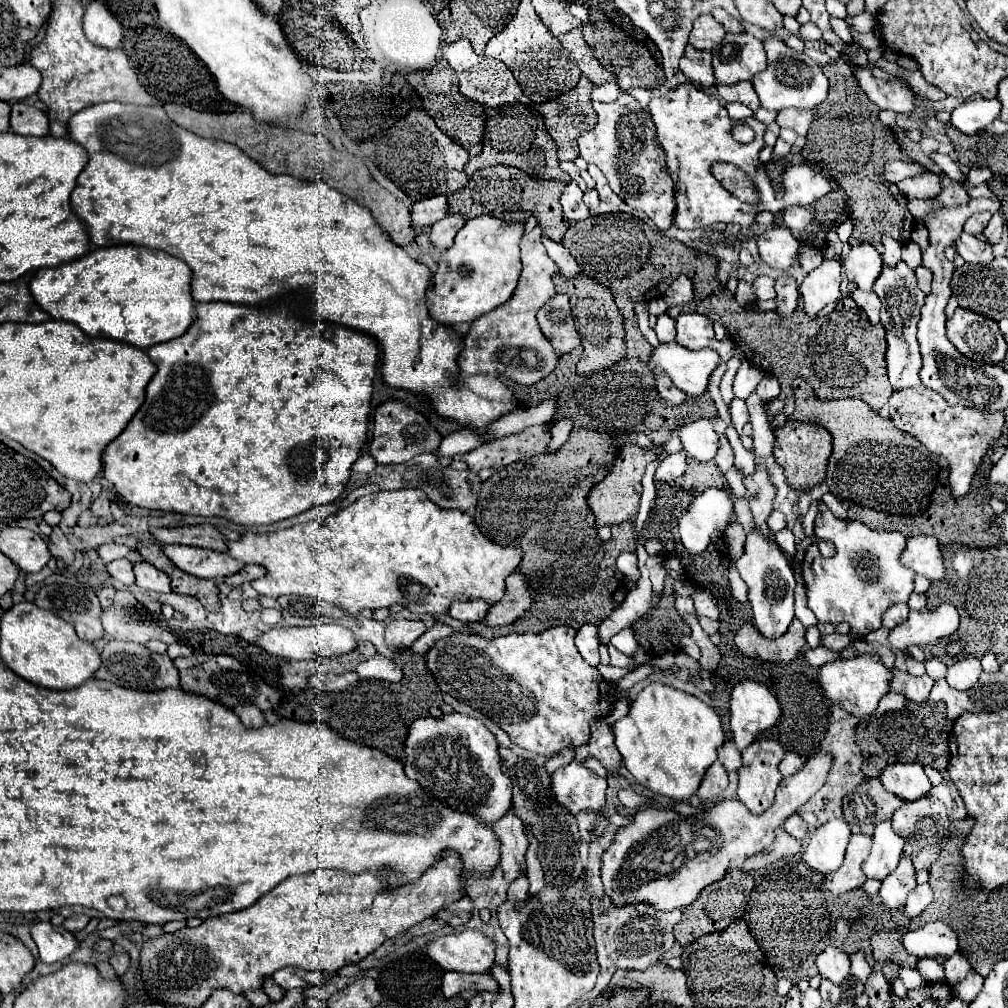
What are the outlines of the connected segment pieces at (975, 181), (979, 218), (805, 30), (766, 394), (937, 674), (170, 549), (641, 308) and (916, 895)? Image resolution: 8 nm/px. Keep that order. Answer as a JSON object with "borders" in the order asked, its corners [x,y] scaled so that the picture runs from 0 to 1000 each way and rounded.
{"borders":[[[[974,166],[974,168],[962,168],[962,170],[958,172],[958,176],[956,176],[956,180],[952,180],[952,184],[954,184],[956,188],[964,188],[964,186],[980,180],[982,176],[984,176],[984,170],[982,170],[982,168],[976,168],[976,166]]],[[[974,209],[974,211],[968,211],[964,215],[960,215],[958,223],[956,223],[956,229],[962,231],[962,233],[968,233],[968,231],[974,231],[974,227],[978,225],[978,221],[982,219],[984,211],[982,209]]],[[[800,23],[800,25],[794,25],[792,35],[796,39],[800,39],[800,41],[812,41],[815,37],[815,31],[808,23]]],[[[758,372],[758,376],[754,378],[750,390],[752,390],[752,394],[754,394],[756,398],[766,398],[766,396],[770,396],[770,394],[774,392],[774,380],[772,380],[772,376],[766,374],[766,372]]],[[[923,654],[923,656],[919,656],[919,668],[925,674],[935,674],[938,670],[938,660],[931,654]]],[[[163,541],[161,547],[183,568],[194,570],[198,574],[220,574],[242,563],[242,559],[230,555],[226,549],[218,547],[214,549],[210,545],[194,545],[187,541]]],[[[631,299],[629,301],[629,314],[631,314],[631,320],[633,320],[633,326],[635,326],[635,330],[643,336],[643,340],[647,342],[647,344],[651,344],[653,342],[653,334],[651,334],[651,330],[643,324],[643,301],[641,299]]],[[[921,876],[917,878],[911,878],[905,886],[903,886],[903,892],[899,894],[897,898],[897,908],[901,912],[907,912],[907,910],[913,910],[913,906],[925,896],[925,882]]]]}

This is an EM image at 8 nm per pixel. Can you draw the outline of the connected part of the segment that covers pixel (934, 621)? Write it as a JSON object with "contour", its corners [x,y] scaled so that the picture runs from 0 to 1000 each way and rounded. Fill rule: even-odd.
{"contour":[[[933,600],[929,606],[917,606],[917,610],[913,606],[903,606],[903,612],[883,626],[881,638],[889,646],[897,646],[901,640],[915,642],[944,630],[950,618],[950,606],[944,600]]]}

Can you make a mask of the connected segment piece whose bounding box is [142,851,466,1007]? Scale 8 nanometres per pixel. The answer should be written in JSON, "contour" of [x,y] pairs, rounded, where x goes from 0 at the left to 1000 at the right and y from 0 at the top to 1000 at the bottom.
{"contour":[[[438,844],[438,848],[433,852],[433,856],[423,862],[413,874],[405,876],[405,878],[397,878],[397,880],[385,880],[383,876],[383,870],[387,868],[387,864],[383,862],[377,862],[377,864],[359,864],[359,866],[345,866],[345,864],[337,864],[337,862],[321,862],[321,864],[313,864],[313,866],[306,866],[306,868],[294,868],[290,872],[284,872],[282,876],[278,876],[276,880],[272,880],[266,888],[258,890],[256,896],[252,896],[250,900],[242,902],[242,904],[234,904],[230,908],[216,908],[216,910],[210,910],[210,912],[204,912],[198,920],[192,920],[192,922],[179,922],[175,926],[163,926],[159,930],[153,930],[153,932],[147,932],[143,936],[143,941],[141,941],[141,971],[143,971],[143,977],[149,985],[151,991],[157,991],[157,993],[163,993],[165,997],[185,997],[185,999],[198,999],[206,989],[208,989],[208,983],[210,981],[216,981],[216,979],[222,979],[222,981],[228,981],[230,985],[238,985],[238,983],[244,983],[244,981],[258,981],[260,979],[260,969],[264,967],[270,967],[272,963],[280,961],[280,959],[298,959],[298,961],[306,961],[306,963],[335,963],[337,959],[345,957],[345,955],[353,955],[357,951],[361,951],[363,947],[367,947],[369,943],[373,943],[381,934],[405,924],[409,918],[413,916],[419,916],[421,912],[425,910],[431,910],[435,902],[440,902],[444,896],[452,896],[456,894],[462,886],[458,882],[458,876],[460,876],[460,856],[454,852],[456,848],[452,848],[452,844]]]}

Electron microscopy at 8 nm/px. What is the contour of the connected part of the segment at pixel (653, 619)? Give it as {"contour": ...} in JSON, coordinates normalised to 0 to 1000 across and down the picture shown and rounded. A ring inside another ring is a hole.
{"contour":[[[657,592],[651,604],[627,618],[627,624],[633,640],[645,652],[653,652],[663,646],[675,646],[675,634],[679,630],[685,630],[685,622],[675,614],[673,606],[669,604],[669,592]],[[667,630],[669,642],[665,644],[661,638]]]}

